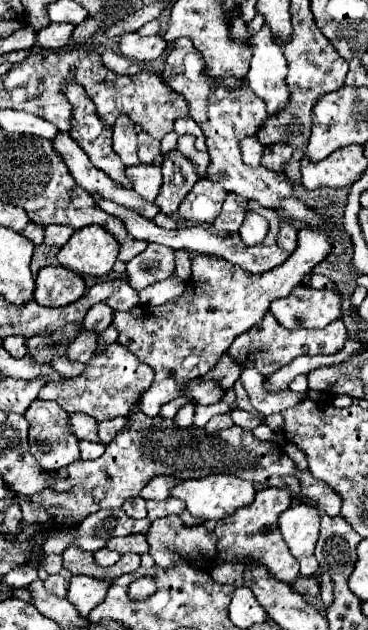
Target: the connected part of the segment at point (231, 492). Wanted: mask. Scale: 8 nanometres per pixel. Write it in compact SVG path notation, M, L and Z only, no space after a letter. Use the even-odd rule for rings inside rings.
M210 474L206 478L196 478L196 480L184 480L178 486L174 486L174 490L170 490L172 498L178 498L186 504L186 510L192 516L200 516L204 520L220 520L226 514L232 514L236 508L246 506L254 500L256 488L252 482L246 482L242 478L234 478L230 474Z

